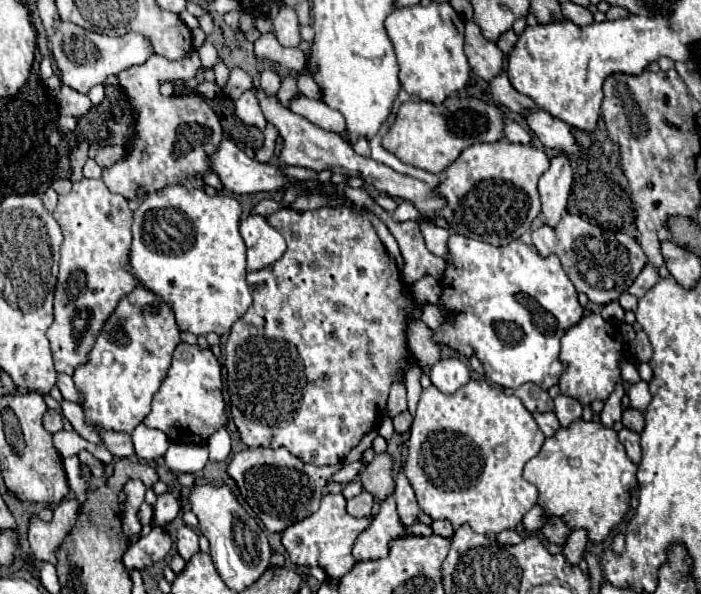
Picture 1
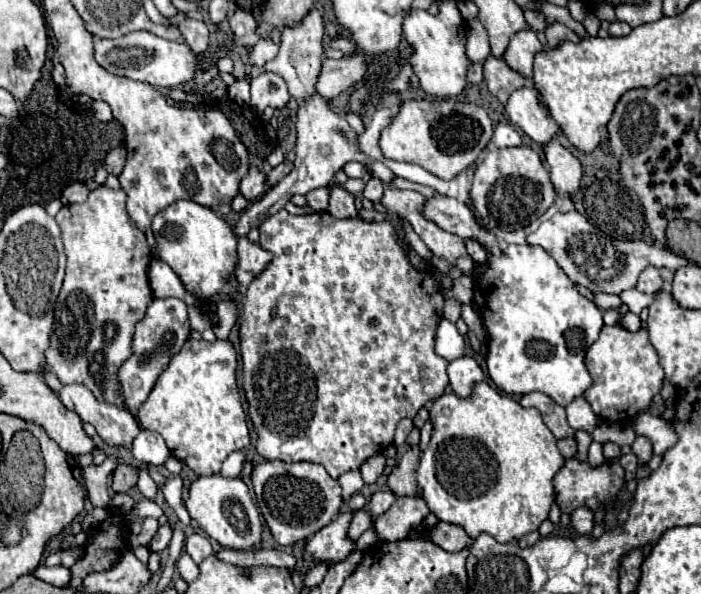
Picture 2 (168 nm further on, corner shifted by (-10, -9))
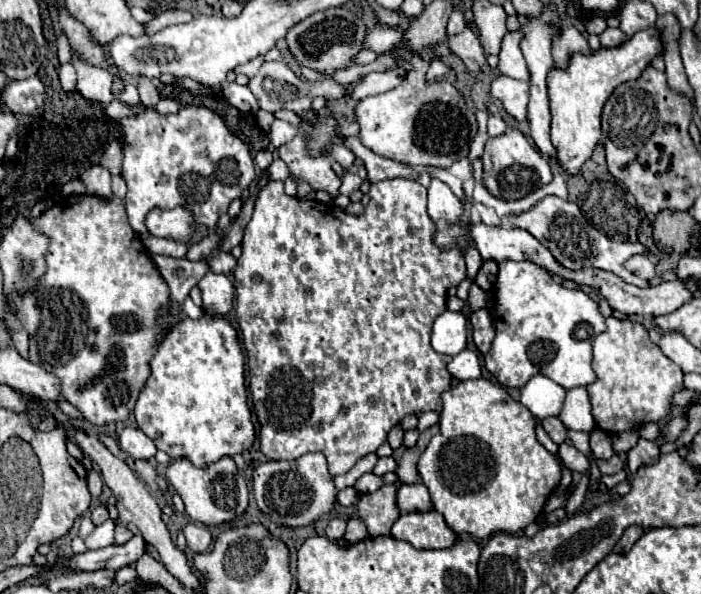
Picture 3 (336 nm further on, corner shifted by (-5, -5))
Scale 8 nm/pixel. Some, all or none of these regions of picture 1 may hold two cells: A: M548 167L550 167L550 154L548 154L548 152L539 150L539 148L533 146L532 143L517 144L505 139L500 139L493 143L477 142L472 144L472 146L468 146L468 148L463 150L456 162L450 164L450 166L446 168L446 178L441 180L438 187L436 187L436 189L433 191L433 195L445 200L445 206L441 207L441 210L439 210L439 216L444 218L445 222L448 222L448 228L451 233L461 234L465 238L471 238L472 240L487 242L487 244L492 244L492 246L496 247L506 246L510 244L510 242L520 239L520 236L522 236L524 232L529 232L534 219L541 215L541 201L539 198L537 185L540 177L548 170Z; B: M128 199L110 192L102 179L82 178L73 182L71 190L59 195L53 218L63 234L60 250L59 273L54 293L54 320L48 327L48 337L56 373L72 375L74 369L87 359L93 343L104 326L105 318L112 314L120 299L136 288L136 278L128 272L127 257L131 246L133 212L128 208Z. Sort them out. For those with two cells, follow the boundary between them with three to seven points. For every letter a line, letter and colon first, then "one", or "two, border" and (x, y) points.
A: one
B: one

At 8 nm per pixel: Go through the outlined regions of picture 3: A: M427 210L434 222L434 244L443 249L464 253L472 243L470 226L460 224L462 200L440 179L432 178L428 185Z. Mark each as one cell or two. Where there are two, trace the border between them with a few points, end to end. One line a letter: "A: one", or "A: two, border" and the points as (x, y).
A: one

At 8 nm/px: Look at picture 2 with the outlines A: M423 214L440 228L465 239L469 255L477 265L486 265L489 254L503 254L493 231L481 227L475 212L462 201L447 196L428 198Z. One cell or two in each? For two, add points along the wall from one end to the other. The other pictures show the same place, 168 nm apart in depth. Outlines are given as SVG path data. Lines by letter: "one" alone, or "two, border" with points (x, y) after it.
A: two, border (465, 239), (472, 238), (489, 253)

